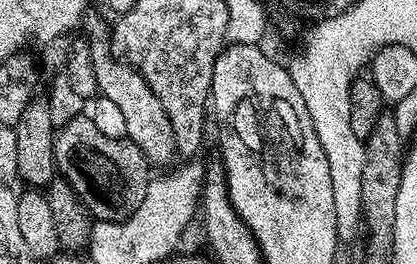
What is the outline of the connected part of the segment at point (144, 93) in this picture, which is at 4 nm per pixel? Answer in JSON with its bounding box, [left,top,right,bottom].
[87,19,177,164]

